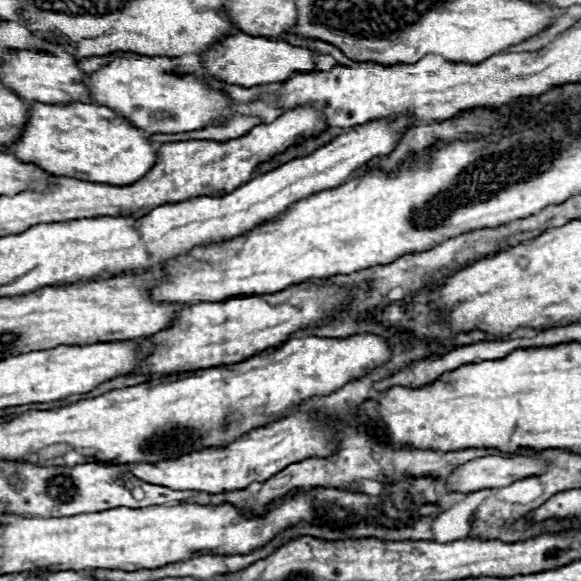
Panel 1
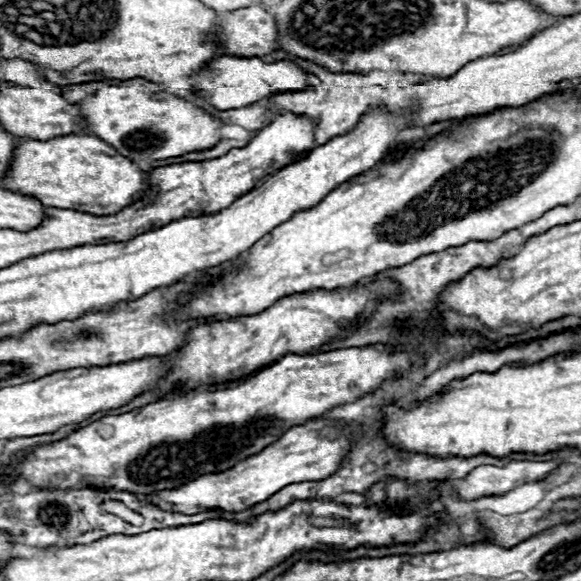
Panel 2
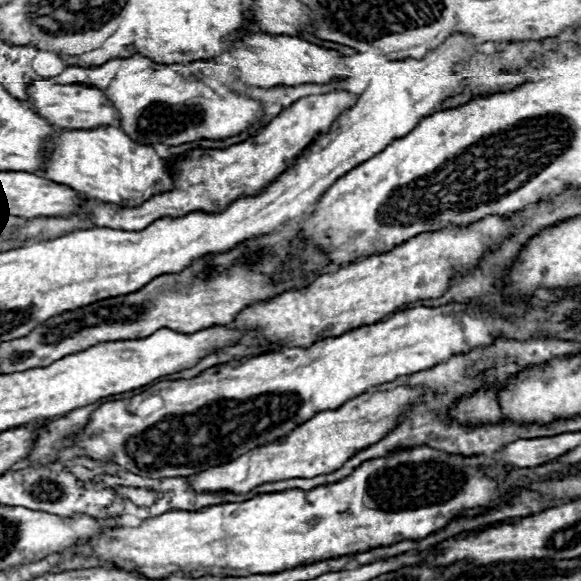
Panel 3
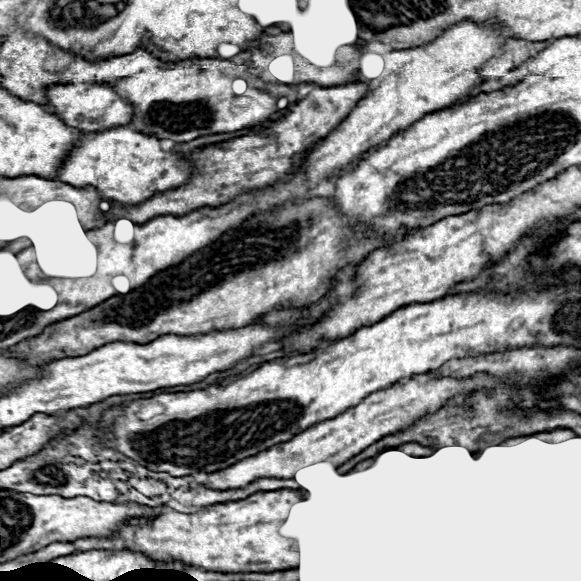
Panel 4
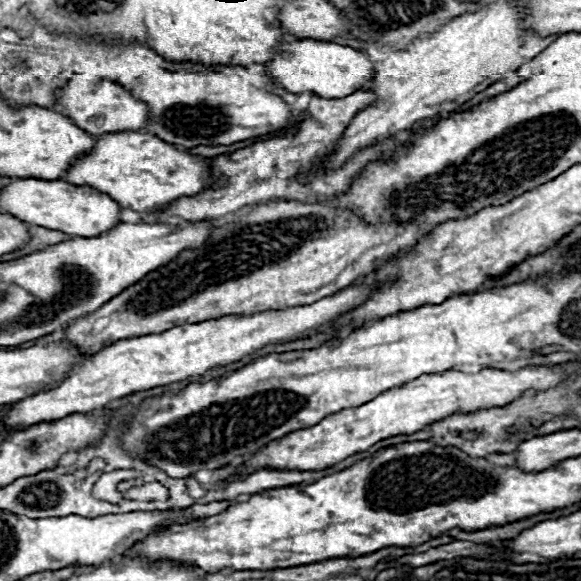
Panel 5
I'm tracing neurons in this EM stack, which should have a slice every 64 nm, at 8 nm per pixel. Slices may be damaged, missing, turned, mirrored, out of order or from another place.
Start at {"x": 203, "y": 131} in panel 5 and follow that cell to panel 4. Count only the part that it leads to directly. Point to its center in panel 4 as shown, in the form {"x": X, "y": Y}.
{"x": 165, "y": 104}

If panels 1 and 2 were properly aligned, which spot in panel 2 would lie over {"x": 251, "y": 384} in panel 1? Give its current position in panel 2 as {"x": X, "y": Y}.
{"x": 240, "y": 406}

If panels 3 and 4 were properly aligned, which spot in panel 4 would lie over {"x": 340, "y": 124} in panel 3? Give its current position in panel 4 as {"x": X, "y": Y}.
{"x": 345, "y": 116}

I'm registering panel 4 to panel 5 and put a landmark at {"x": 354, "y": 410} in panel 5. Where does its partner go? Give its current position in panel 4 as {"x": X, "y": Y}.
{"x": 354, "y": 412}

